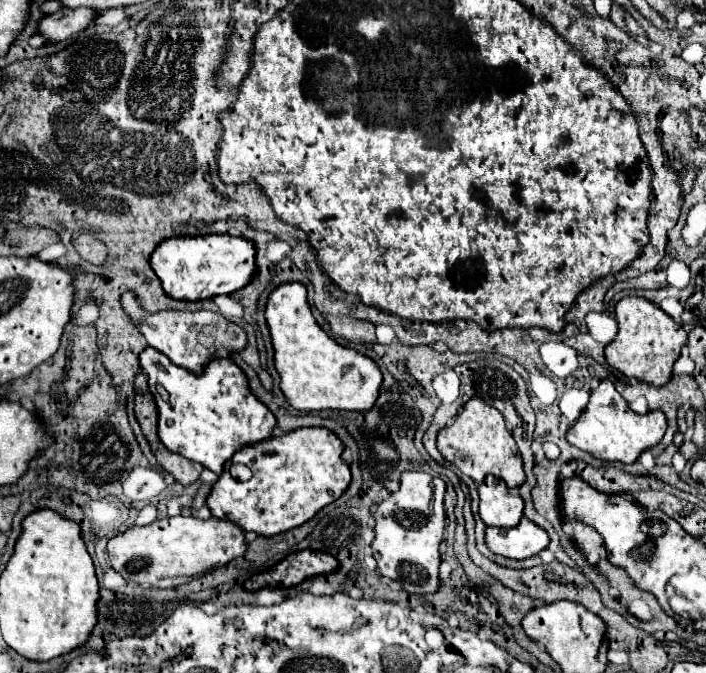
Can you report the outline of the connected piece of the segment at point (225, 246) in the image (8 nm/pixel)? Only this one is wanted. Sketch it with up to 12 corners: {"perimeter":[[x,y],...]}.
{"perimeter":[[232,235],[160,243],[166,295],[204,301],[256,277],[256,245]]}

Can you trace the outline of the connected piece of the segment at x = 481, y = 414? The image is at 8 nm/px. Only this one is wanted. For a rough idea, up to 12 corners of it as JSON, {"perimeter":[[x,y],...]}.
{"perimeter":[[472,397],[438,451],[476,483],[526,481],[498,409]]}

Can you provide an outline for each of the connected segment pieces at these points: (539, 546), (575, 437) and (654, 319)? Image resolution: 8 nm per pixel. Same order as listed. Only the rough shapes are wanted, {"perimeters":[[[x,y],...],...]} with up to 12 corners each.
{"perimeters":[[[526,517],[512,529],[486,529],[492,553],[534,557],[548,533]],[[604,379],[566,439],[634,463],[660,443],[662,411],[634,413]],[[644,297],[618,301],[608,365],[668,383],[688,339]]]}

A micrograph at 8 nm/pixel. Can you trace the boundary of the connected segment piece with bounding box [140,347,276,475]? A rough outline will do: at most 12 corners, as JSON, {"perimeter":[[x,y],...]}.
{"perimeter":[[146,347],[170,451],[220,475],[276,417],[234,361],[200,377]]}

